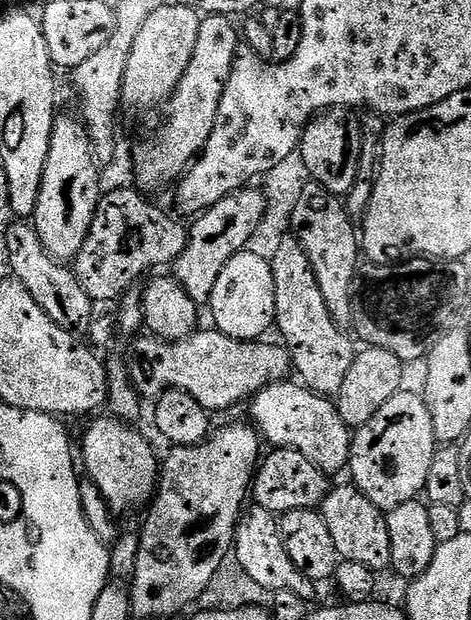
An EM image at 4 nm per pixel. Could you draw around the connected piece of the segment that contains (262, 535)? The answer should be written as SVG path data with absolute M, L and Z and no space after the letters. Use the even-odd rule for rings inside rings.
M252 505L249 512L240 517L235 528L233 553L245 573L253 578L264 591L284 590L308 600L314 599L316 583L310 582L289 560L289 552L285 552L283 535L279 533L280 519L265 508ZM251 510L251 514L250 514Z

